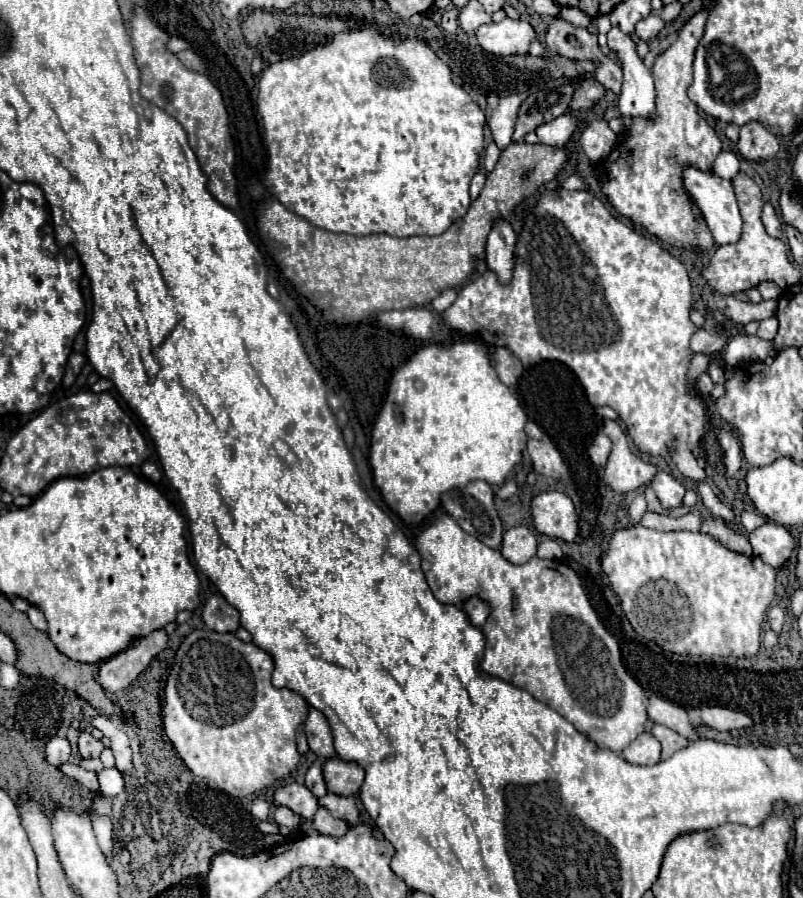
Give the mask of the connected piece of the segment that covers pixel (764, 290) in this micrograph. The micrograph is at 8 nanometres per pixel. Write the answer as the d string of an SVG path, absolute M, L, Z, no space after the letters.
M771 281L759 283L757 289L759 289L759 293L761 293L765 299L777 299L777 297L781 295L781 289L779 289L775 283L771 283Z

